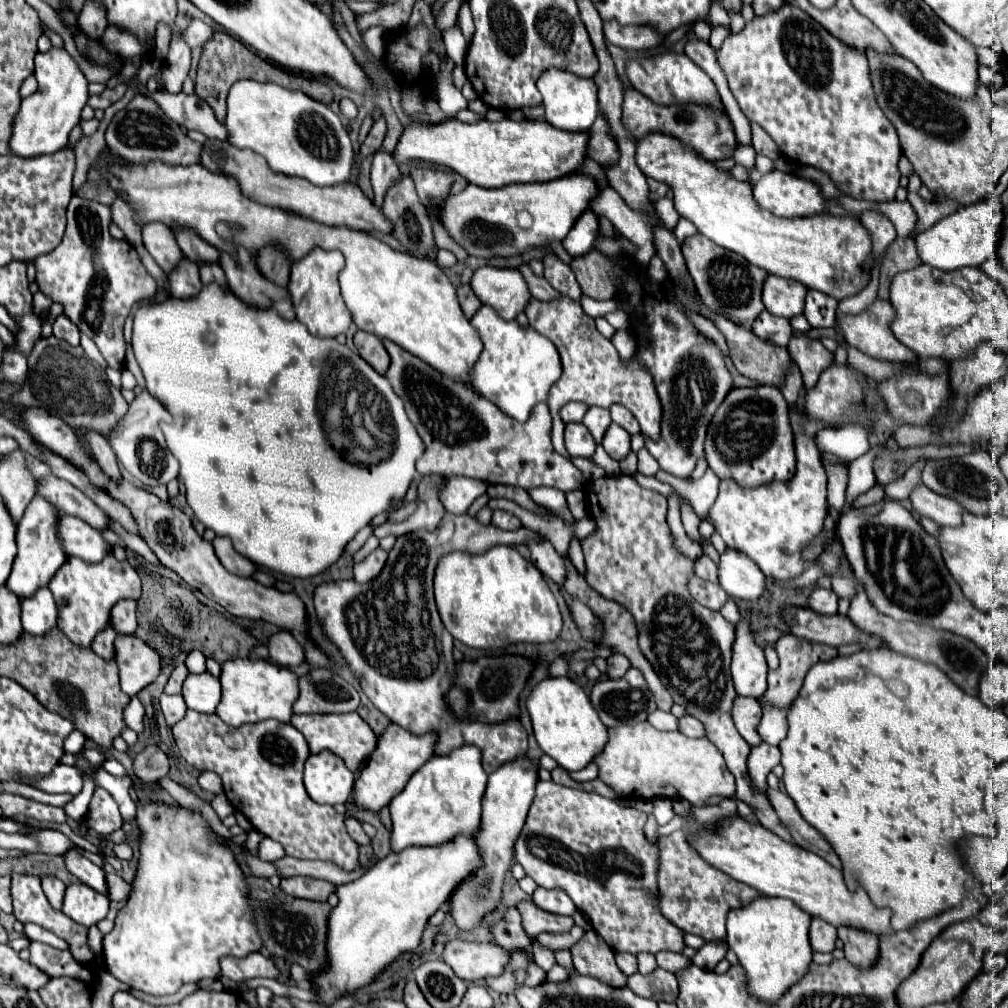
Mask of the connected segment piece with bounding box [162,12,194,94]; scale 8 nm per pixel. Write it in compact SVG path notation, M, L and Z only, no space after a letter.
M180 12L172 26L172 44L170 44L170 52L166 56L166 66L162 70L162 80L166 84L166 90L174 92L174 94L180 92L182 82L188 76L190 62L192 62L192 50L184 40L184 32L192 20L194 18L190 14Z

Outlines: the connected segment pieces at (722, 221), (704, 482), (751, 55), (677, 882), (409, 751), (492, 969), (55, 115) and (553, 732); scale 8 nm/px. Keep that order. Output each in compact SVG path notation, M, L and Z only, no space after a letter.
M648 134L638 140L636 164L646 176L666 182L672 188L676 210L688 218L700 234L744 256L750 264L782 278L794 278L806 288L820 290L836 300L858 294L870 282L870 274L862 272L862 264L872 250L872 240L868 230L856 220L832 214L778 218L756 204L746 182L728 176L724 170L718 170L714 162L696 156L692 148L686 148L666 134Z
M710 468L706 470L706 474L700 480L694 480L694 484L680 480L676 476L670 476L668 472L662 472L662 470L658 470L658 474L654 474L654 478L660 482L668 482L672 488L676 488L680 492L680 496L686 496L692 502L694 512L702 520L708 516L708 512L710 512L710 508L718 496L720 480L716 478L716 474Z
M784 4L766 16L754 16L740 32L730 34L728 40L724 40L724 44L714 52L746 118L760 124L784 156L826 170L830 178L852 198L874 202L894 200L900 186L898 134L878 108L864 52L842 44L842 40L830 36L826 28L814 22L812 16L790 4Z
M678 830L668 836L658 838L660 846L660 870L658 870L658 886L660 886L660 910L662 914L680 926L684 932L698 934L706 942L726 938L726 914L732 908L744 906L758 896L754 888L748 884L738 884L738 880L730 880L718 868L710 868L694 848L688 846L686 832Z
M390 724L384 736L378 740L378 748L372 752L364 770L354 782L354 808L378 812L390 804L390 800L404 788L414 770L418 770L434 752L434 736L416 736L408 730Z
M452 940L446 944L442 960L454 968L458 978L474 982L490 976L500 976L510 960L510 952L496 942L478 944Z
M64 48L36 54L38 92L24 98L12 124L10 152L22 158L52 154L68 144L70 130L80 122L80 110L88 100L88 80Z
M566 676L544 678L526 698L526 708L532 720L534 738L544 754L552 756L564 770L582 770L604 748L608 740L606 726L594 712L590 698Z

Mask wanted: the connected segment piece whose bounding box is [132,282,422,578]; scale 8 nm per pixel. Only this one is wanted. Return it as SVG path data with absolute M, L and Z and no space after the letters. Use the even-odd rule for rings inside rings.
M210 282L210 284L202 284L200 292L192 298L168 296L164 302L138 308L134 314L132 348L134 348L136 360L140 364L140 370L144 374L146 390L172 416L172 422L162 422L160 428L166 436L166 444L168 444L170 452L180 462L180 476L182 476L182 482L186 486L188 506L192 508L194 516L206 528L214 530L216 536L232 538L234 548L238 548L238 552L242 556L246 556L248 560L252 560L258 566L266 566L266 568L276 570L276 572L292 574L296 578L316 576L318 572L322 572L324 568L328 568L330 564L334 564L342 556L346 542L352 540L360 528L364 528L376 514L388 512L394 502L402 500L404 494L408 492L414 476L416 476L416 460L418 460L418 456L422 456L422 438L418 436L416 428L410 424L406 410L402 408L400 396L394 392L394 388L390 388L390 380L386 376L378 374L374 368L370 368L370 364L366 360L352 356L352 350L346 344L336 342L336 338L312 336L306 330L306 326L298 320L282 320L282 316L278 316L278 312L258 312L258 308L246 308L246 304L238 304L238 300L234 300L234 292L230 292L230 288L226 288L226 292L222 292L222 288L218 288L218 284ZM324 382L352 382L352 386L368 386L368 388L372 388L370 392L384 396L384 400L388 402L390 416L394 420L394 430L396 430L396 448L388 460L384 460L382 464L376 464L372 468L364 468L364 466L356 466L356 464L346 462L336 452L331 443L328 442L322 424L318 420L318 412L316 412L318 392L320 392Z

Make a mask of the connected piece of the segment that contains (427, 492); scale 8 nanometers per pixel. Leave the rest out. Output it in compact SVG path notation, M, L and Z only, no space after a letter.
M424 476L418 480L418 498L416 498L416 512L408 516L404 522L388 524L384 522L374 530L376 538L384 538L388 534L404 536L414 530L434 530L438 528L440 520L444 518L446 510L440 502L440 486L446 478L442 476Z

